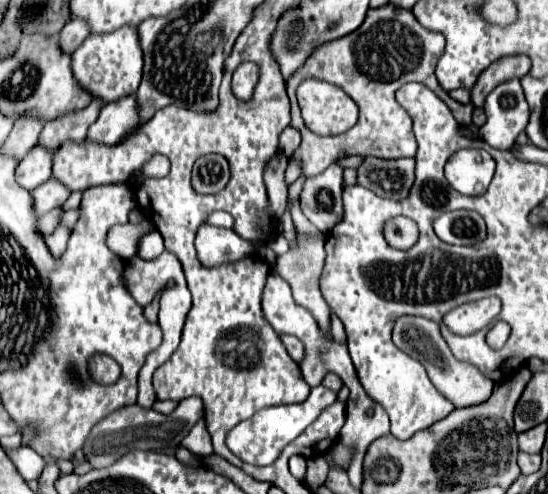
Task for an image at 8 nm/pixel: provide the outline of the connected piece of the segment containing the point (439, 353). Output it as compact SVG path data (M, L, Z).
M402 316L396 320L394 324L394 332L392 332L394 344L404 350L406 354L410 354L412 358L416 358L418 362L422 362L422 366L428 372L428 378L432 380L432 384L456 406L456 408L466 408L466 406L476 406L482 404L494 388L494 382L490 378L486 378L482 372L478 372L476 366L470 366L466 362L458 362L446 340L440 334L438 324L434 324L432 320L426 318L416 318L416 316Z

